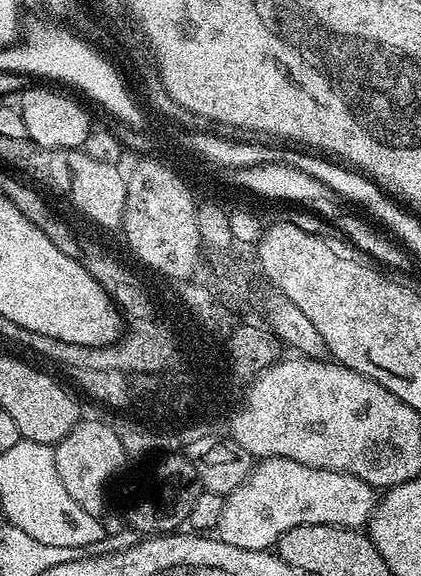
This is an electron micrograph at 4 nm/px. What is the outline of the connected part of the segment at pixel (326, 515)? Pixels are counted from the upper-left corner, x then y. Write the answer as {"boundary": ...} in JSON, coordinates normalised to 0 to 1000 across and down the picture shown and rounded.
{"boundary":[[[672,793],[615,799],[561,852],[539,856],[532,894],[513,920],[520,939],[572,953],[639,955],[658,948],[665,929],[715,911],[810,911],[850,918],[876,906],[903,863],[891,844],[831,821],[732,811]]]}

